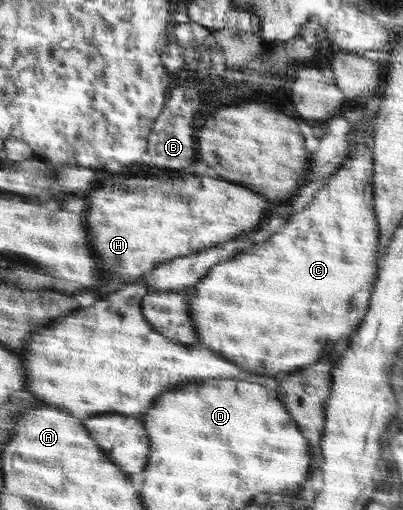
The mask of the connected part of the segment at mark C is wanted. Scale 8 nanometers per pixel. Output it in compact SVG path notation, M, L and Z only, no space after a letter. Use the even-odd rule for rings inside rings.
M367 102L365 105L361 118L345 115L352 132L348 157L309 205L289 216L280 230L265 242L215 264L193 288L187 287L199 345L208 346L215 354L249 372L283 377L321 360L333 352L337 342L342 338L352 338L360 327L370 305L383 249L379 244L373 206L372 151L366 143L368 128L365 123L372 115L372 105Z

